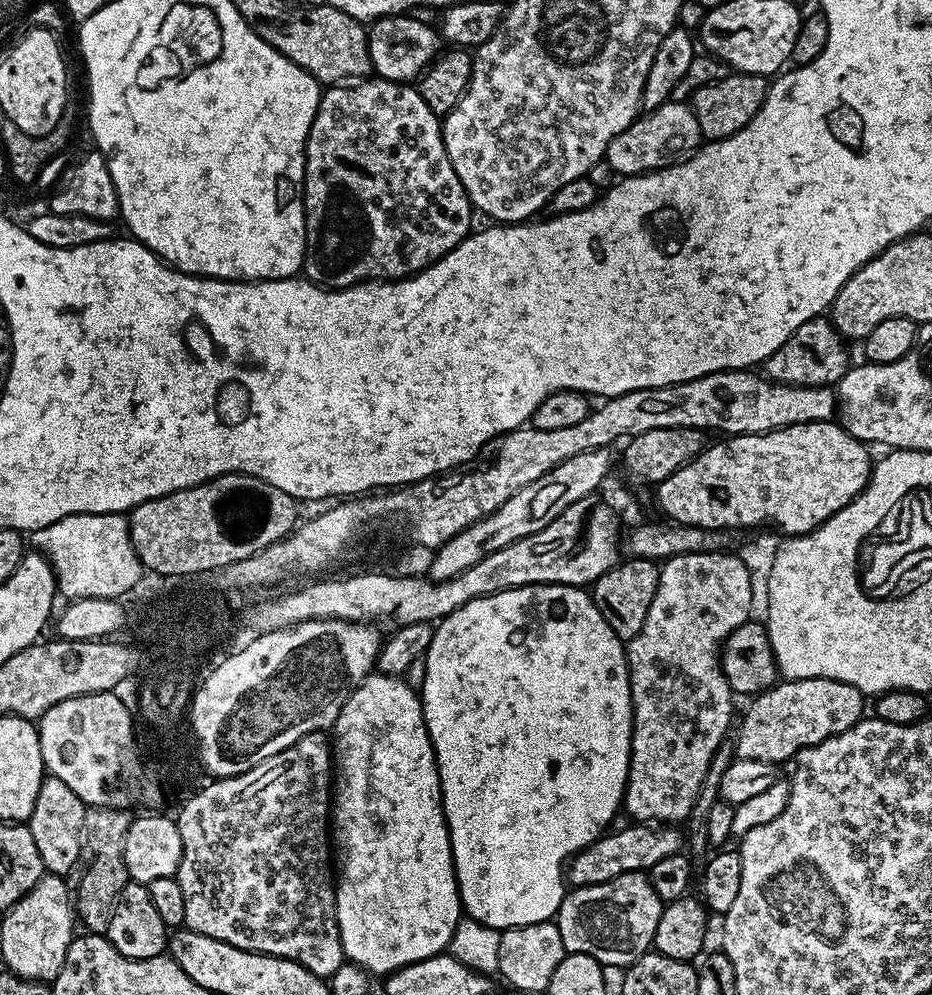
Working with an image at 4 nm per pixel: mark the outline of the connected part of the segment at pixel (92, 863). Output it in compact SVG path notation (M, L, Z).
M89 807L84 813L78 862L66 873L68 898L81 929L92 934L107 933L118 894L130 877L124 865L124 835L130 823L127 811Z

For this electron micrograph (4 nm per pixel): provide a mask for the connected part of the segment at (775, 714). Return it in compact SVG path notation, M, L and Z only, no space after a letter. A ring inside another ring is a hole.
M784 680L759 693L751 701L753 704L749 706L748 713L741 720L739 717L736 736L734 732L735 755L741 760L774 765L779 765L780 760L791 761L803 748L813 748L826 737L853 728L865 715L864 700L865 693L840 680Z

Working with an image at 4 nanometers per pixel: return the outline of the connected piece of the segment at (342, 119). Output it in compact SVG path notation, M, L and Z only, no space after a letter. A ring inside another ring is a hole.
M365 78L355 82L345 82L339 86L328 86L321 91L320 105L314 114L314 122L308 131L308 141L304 144L304 225L306 226L306 250L304 251L303 275L322 288L349 288L363 284L365 280L402 280L413 276L424 268L429 268L435 260L441 260L454 246L464 241L473 227L474 209L468 200L466 190L454 174L454 166L446 154L442 120L422 102L419 87L398 80Z

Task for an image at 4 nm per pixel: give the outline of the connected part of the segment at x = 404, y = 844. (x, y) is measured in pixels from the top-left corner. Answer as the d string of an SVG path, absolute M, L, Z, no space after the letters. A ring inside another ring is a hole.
M370 674L366 677L356 689L346 698L346 702L342 706L342 710L338 714L334 731L330 736L330 747L334 757L334 803L330 808L330 816L334 821L334 828L340 831L340 868L338 864L338 879L335 881L336 886L336 921L338 922L338 930L340 931L340 941L344 947L345 957L351 963L354 963L359 968L363 968L373 977L383 978L389 972L397 972L402 966L410 966L417 964L423 960L428 960L432 956L439 956L449 947L451 938L455 934L455 928L458 926L462 917L462 905L460 902L460 887L456 885L456 868L452 864L452 840L448 837L448 824L444 820L444 802L440 799L440 775L436 769L436 755L432 749L432 739L428 737L428 727L424 721L424 705L421 697L418 695L417 689L412 688L403 679L394 676L385 676L383 674Z

